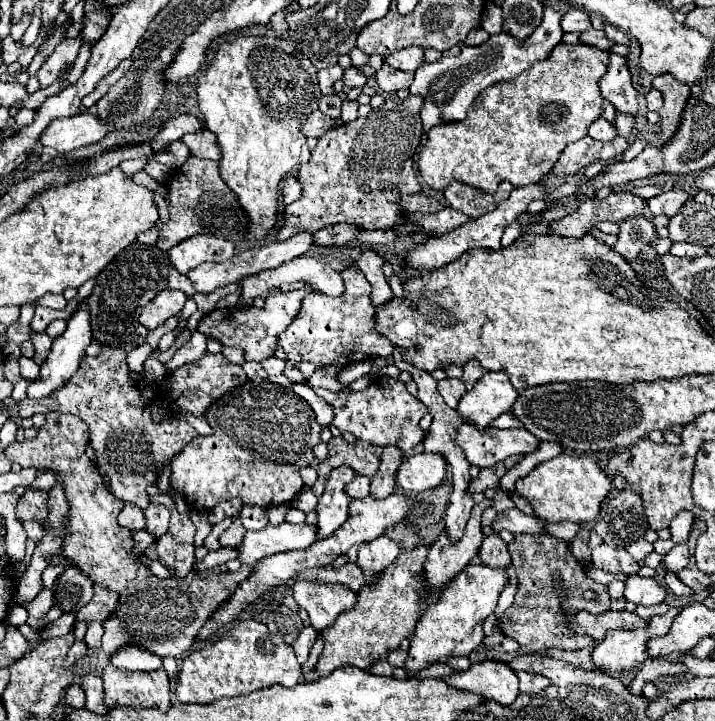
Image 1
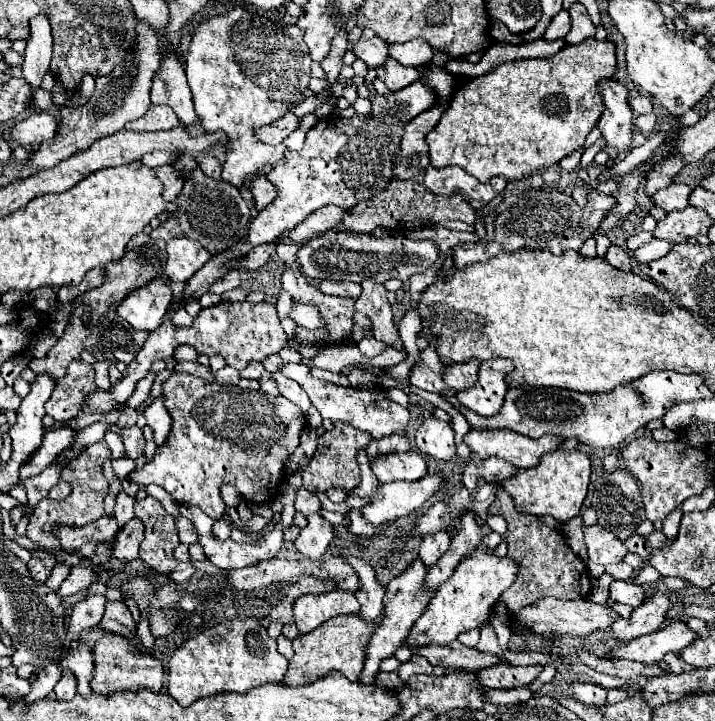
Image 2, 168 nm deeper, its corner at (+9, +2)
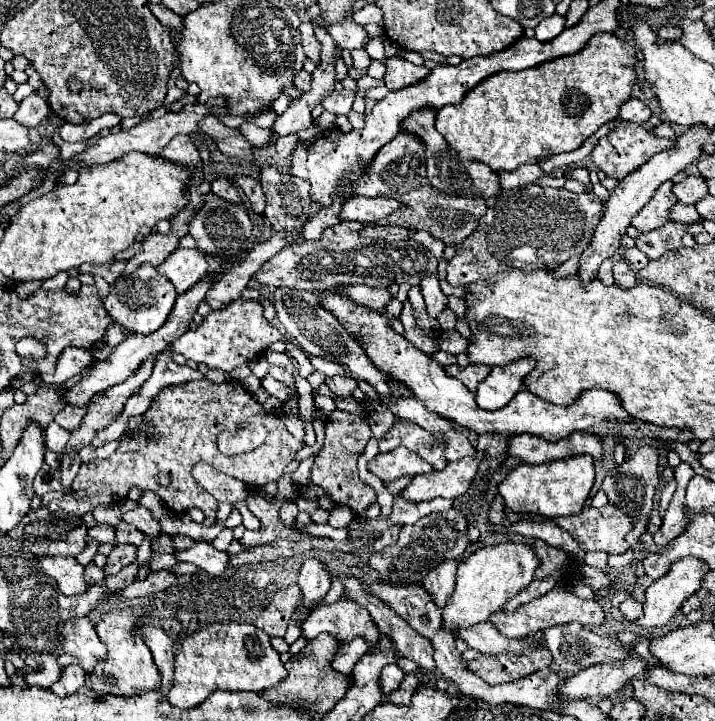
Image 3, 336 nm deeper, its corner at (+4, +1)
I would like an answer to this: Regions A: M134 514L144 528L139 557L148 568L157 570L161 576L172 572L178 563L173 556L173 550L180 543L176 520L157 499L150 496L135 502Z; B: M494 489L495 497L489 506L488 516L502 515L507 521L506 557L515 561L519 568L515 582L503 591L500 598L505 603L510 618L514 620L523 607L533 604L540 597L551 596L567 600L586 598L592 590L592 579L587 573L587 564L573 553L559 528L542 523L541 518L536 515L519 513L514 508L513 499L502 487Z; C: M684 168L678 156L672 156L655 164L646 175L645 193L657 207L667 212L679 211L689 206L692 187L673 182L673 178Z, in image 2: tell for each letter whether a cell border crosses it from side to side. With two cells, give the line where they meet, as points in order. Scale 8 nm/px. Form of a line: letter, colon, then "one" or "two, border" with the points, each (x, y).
A: one
B: one
C: two, border (673, 182), (659, 189), (654, 194), (654, 203)

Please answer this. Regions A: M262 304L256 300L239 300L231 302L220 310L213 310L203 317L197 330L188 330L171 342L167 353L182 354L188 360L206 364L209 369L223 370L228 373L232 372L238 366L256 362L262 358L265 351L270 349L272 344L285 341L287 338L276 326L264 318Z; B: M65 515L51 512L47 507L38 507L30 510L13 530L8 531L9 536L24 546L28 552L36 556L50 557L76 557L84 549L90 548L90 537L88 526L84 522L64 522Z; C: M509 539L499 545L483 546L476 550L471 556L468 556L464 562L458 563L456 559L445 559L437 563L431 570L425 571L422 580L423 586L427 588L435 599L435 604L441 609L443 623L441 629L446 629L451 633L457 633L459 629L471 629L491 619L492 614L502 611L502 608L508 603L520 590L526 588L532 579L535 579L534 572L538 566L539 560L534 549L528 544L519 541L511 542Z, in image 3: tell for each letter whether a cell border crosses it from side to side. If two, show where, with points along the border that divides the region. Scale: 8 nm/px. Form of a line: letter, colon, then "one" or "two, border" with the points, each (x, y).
A: one
B: one
C: two, border (459, 563), (454, 574), (454, 587), (451, 594), (445, 600), (442, 609)

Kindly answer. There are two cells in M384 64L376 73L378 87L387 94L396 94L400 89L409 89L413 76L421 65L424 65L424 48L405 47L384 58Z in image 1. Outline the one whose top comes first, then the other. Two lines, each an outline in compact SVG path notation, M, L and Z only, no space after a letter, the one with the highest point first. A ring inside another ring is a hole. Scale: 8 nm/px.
M417 46L405 47L401 51L386 56L384 61L389 67L394 67L399 71L415 73L421 65L424 65L424 48Z
M384 62L376 73L378 87L387 94L396 94L400 89L409 89L413 82L413 72L399 71Z

